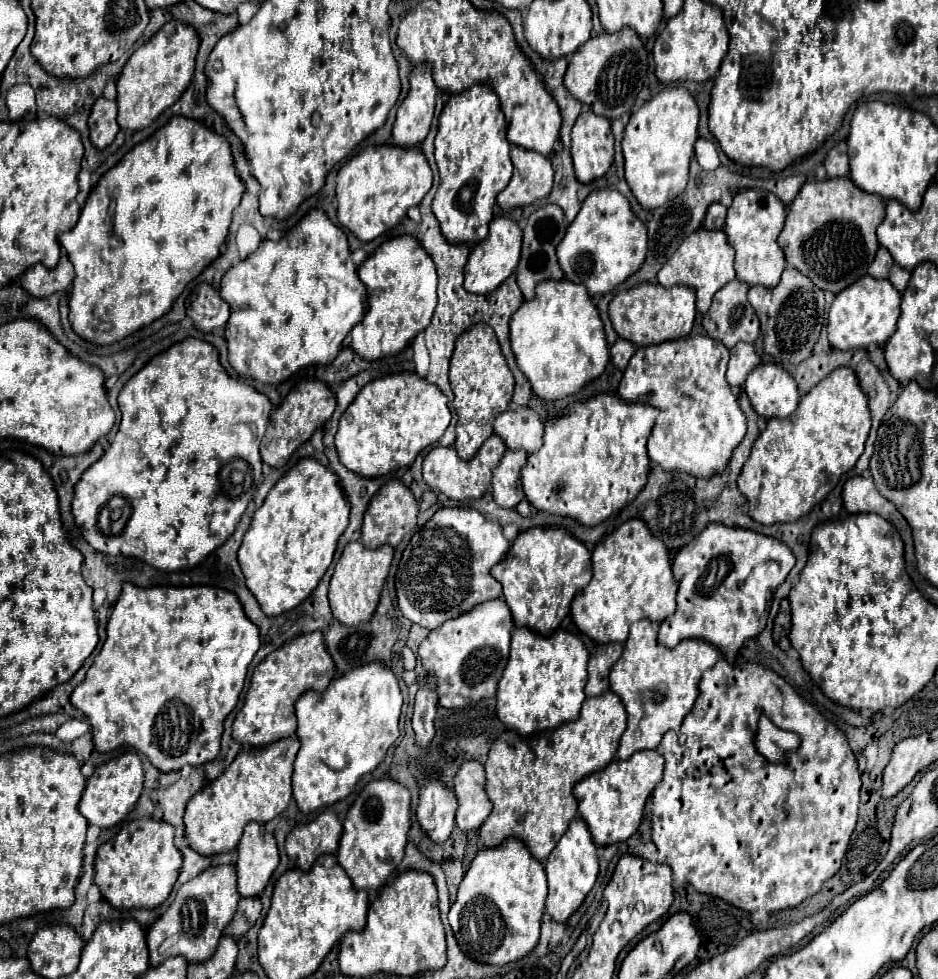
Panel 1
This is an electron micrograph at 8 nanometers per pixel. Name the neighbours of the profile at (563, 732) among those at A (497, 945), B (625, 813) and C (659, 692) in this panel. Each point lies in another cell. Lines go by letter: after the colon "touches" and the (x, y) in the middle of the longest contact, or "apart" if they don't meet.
A: touches (522, 841)
B: touches (582, 779)
C: touches (625, 719)

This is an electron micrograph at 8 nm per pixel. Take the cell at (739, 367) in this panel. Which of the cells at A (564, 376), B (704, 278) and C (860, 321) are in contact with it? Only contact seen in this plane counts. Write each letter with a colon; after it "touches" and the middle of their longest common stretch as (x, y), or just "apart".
A: apart
B: apart
C: apart

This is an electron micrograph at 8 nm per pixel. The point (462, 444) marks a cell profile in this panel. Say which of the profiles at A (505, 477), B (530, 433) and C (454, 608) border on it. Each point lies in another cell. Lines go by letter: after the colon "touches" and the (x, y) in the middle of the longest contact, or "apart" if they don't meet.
A: apart
B: touches (496, 417)
C: apart

